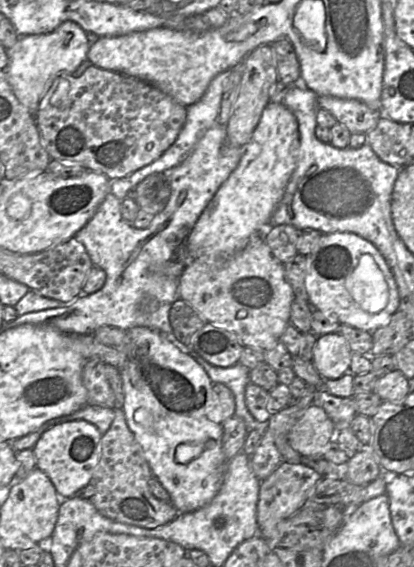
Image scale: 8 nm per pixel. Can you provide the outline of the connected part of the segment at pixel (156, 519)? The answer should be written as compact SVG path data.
M122 409L114 410L115 419L109 430L101 437L100 458L90 482L95 488L95 494L89 500L101 515L115 522L134 525L145 529L155 529L166 525L173 521L179 512L171 503L158 500L150 492L149 480L153 477L152 471L144 458L140 446L127 426Z

